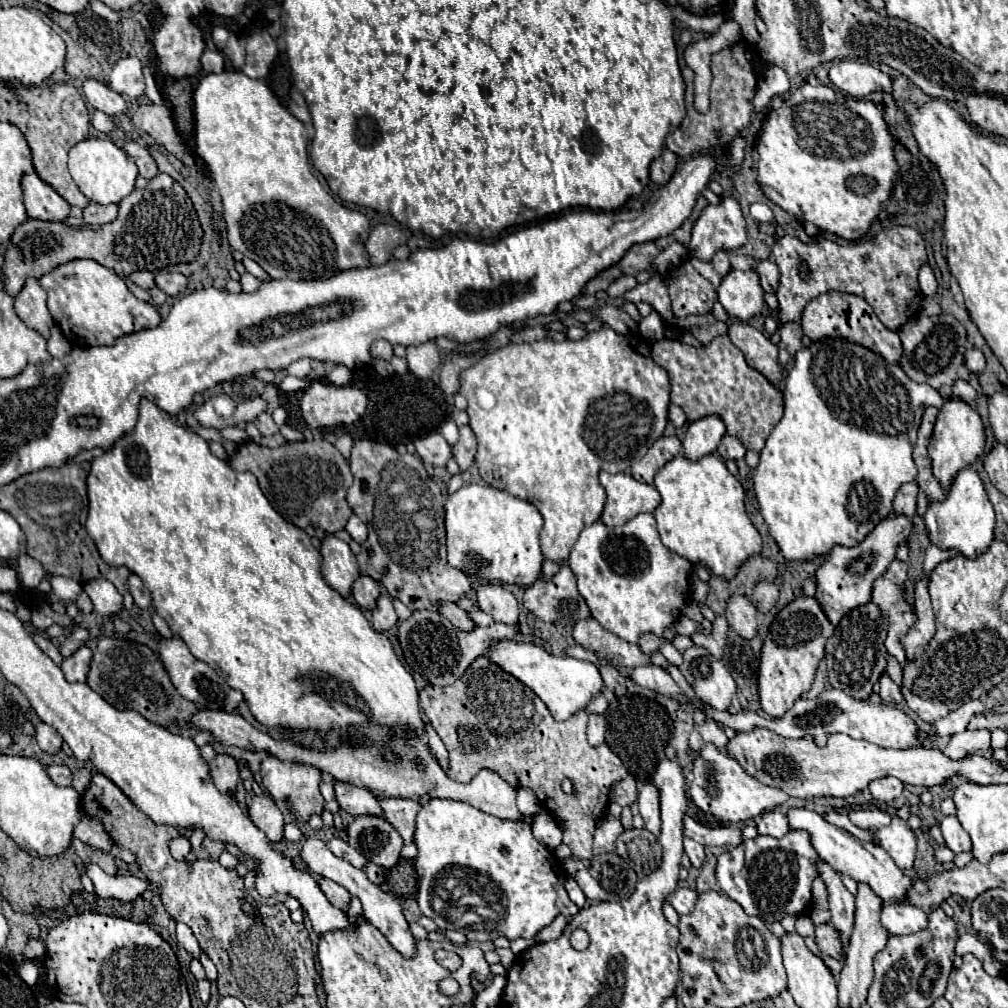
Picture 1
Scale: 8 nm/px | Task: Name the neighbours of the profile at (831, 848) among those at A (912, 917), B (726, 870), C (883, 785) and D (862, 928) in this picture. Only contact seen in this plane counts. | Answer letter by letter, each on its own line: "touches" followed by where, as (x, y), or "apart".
A: touches (894, 902)
B: touches (809, 840)
C: apart
D: touches (872, 891)

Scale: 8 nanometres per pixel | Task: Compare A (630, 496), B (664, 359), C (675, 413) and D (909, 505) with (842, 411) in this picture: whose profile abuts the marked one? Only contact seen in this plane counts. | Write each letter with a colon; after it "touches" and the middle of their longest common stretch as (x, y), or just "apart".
A: apart
B: touches (776, 424)
C: apart
D: touches (895, 494)

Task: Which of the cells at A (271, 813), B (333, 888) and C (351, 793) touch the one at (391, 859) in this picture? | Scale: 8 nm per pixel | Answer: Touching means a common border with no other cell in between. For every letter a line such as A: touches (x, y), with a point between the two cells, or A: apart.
A: apart
B: apart
C: touches (368, 813)

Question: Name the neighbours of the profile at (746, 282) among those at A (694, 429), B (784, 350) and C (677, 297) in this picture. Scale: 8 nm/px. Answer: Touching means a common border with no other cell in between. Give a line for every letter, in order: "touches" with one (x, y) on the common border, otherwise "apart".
A: apart
B: apart
C: touches (719, 284)

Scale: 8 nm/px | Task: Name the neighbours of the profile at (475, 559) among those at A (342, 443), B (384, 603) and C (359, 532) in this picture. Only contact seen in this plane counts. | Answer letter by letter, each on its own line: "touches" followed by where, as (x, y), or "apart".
A: apart
B: apart
C: apart

